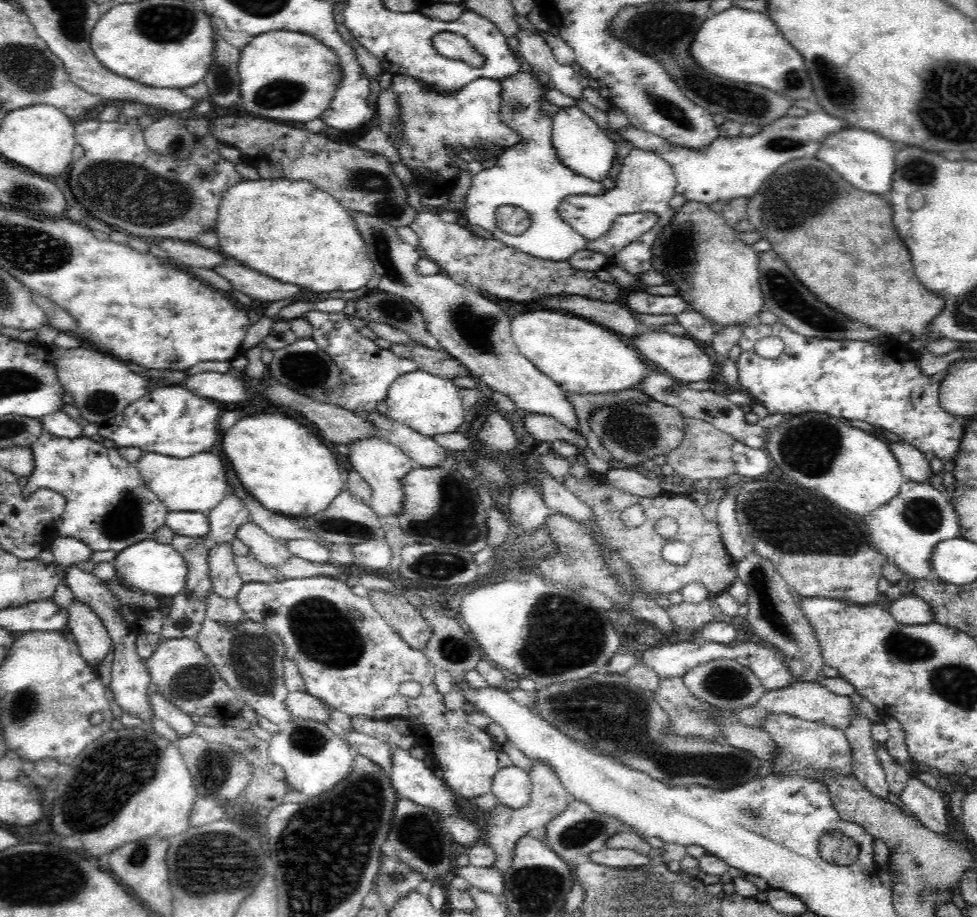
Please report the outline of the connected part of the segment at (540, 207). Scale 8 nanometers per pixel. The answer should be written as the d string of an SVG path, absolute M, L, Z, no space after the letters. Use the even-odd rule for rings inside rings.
M523 72L501 80L504 105L501 107L500 117L506 125L521 133L521 142L510 148L502 148L495 156L496 163L493 167L471 175L471 186L466 202L461 206L461 213L465 216L463 222L492 233L494 239L511 248L543 260L569 261L575 252L590 248L590 241L586 241L562 221L558 215L558 206L573 195L590 196L592 193L608 190L600 182L578 175L558 159L551 141L552 121L543 115L539 107L539 101L546 96L542 82L546 83L543 78ZM500 206L518 206L528 212L530 227L516 237L502 232L496 225L496 210Z

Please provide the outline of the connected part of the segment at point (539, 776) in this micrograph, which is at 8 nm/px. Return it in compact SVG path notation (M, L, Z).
M532 760L528 773L532 785L528 804L518 809L510 809L501 804L486 816L486 840L483 842L496 853L496 862L490 866L490 869L496 869L498 873L505 873L507 868L510 868L513 852L522 836L527 835L534 828L548 825L556 816L560 816L566 806L574 800L574 797L566 791L564 785L558 779L558 775L554 773L554 769L544 761Z

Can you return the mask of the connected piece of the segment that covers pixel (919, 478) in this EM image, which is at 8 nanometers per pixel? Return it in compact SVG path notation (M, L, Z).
M906 441L889 444L890 451L897 457L901 474L904 479L914 483L929 483L930 477L934 475L930 467L930 461L924 457L924 453Z

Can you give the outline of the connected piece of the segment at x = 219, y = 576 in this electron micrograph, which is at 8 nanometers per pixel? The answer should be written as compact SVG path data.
M229 542L210 544L208 572L212 583L212 592L224 598L236 599L245 582L236 570L234 553Z

